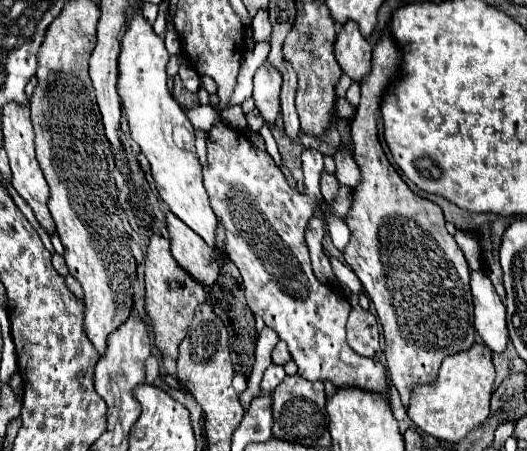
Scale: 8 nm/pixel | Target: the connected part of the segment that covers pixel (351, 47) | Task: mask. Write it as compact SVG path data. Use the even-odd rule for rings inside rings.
M353 20L345 22L335 40L335 58L341 70L355 82L359 82L371 70L373 46L361 36Z

